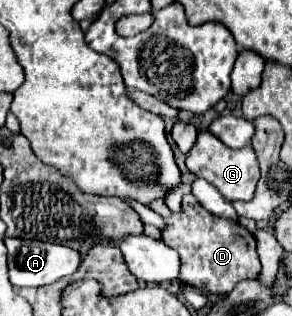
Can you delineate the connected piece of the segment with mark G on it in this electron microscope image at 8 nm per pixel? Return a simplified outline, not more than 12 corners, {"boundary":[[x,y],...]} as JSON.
{"boundary":[[197,135],[185,165],[227,201],[249,201],[259,181],[251,145]]}

